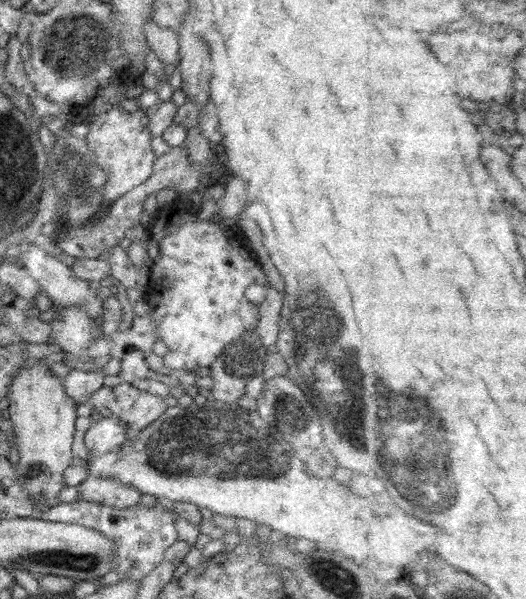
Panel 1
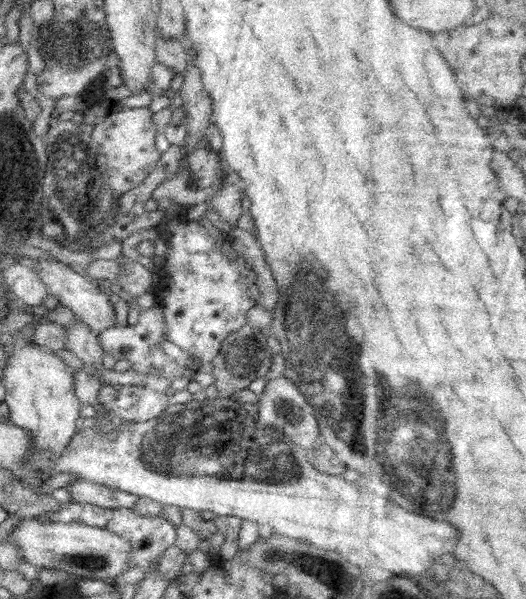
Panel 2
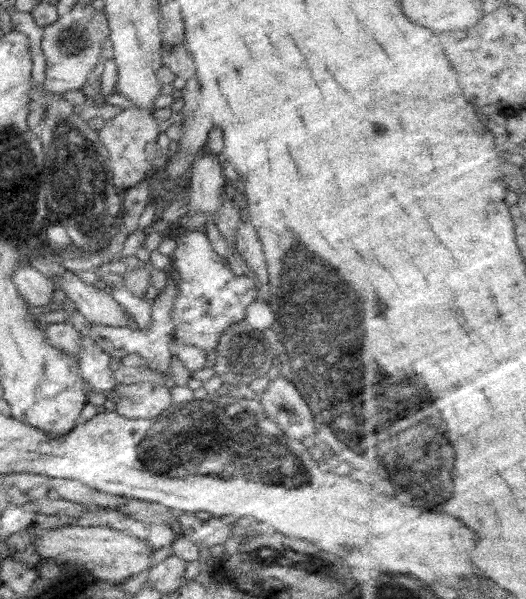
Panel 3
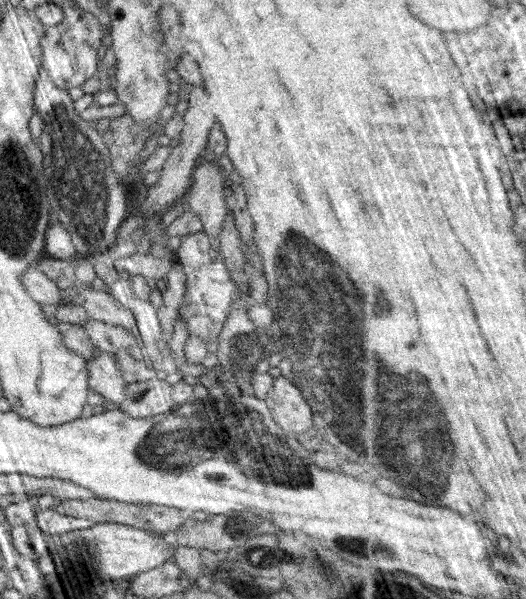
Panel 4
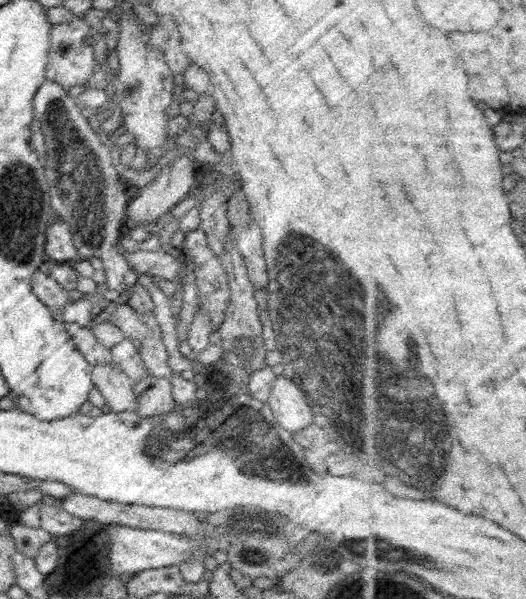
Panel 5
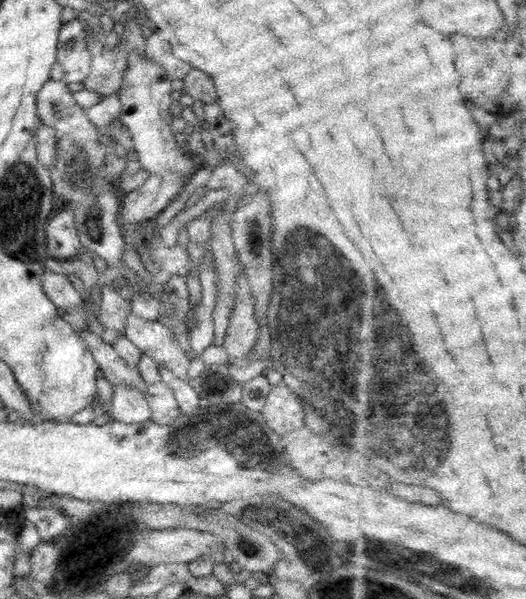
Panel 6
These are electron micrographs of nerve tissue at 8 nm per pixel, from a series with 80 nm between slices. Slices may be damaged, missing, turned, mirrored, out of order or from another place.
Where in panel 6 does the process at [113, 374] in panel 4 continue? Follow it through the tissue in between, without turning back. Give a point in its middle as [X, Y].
[128, 404]

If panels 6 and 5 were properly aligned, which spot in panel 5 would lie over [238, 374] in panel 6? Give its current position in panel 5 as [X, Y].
[243, 366]

